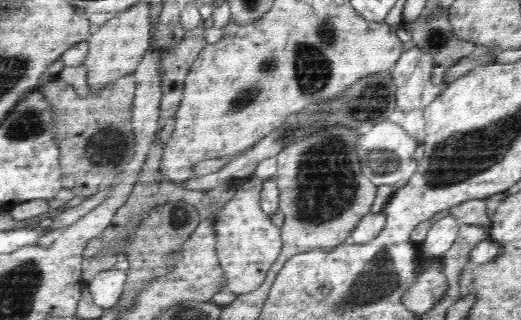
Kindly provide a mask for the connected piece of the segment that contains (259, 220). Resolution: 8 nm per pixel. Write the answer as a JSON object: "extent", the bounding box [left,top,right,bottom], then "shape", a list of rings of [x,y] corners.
{"extent":[216,173,283,294],"shape":[[[252,173],[237,181],[236,194],[220,211],[216,218],[216,253],[225,276],[221,291],[242,294],[258,289],[266,273],[281,255],[283,241],[281,229],[272,224],[261,210],[263,182]]]}

